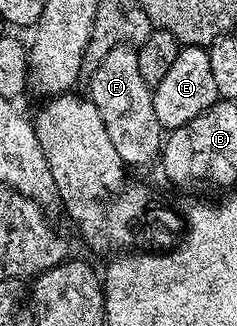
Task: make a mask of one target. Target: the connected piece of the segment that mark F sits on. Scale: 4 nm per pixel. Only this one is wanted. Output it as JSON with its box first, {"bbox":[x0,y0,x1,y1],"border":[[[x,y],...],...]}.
{"bbox":[90,44,162,166],"border":[[[131,44],[119,45],[98,63],[90,75],[92,93],[90,100],[98,107],[102,123],[106,123],[106,135],[114,143],[114,151],[124,161],[125,166],[148,165],[157,160],[162,148],[162,130],[158,115],[154,115],[153,90],[138,75],[138,55]]]}

